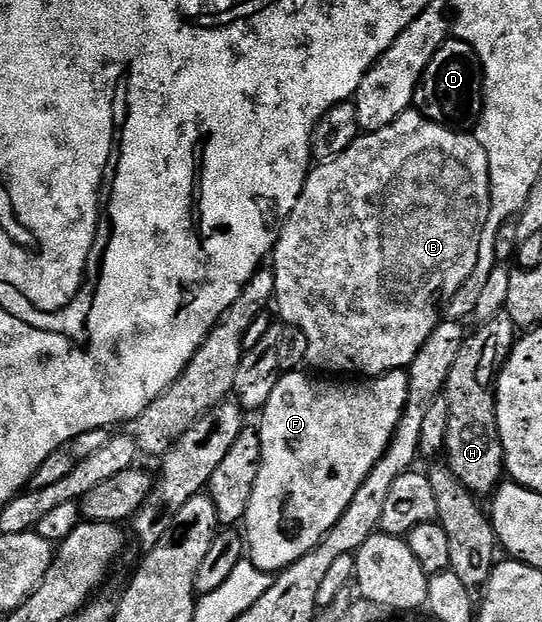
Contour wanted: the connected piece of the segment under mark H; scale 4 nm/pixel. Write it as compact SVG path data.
M501 313L488 324L475 328L465 338L446 388L448 432L446 433L446 465L458 477L467 491L477 497L491 496L506 475L504 450L500 444L500 428L496 422L496 392L494 380L510 357L518 338L516 323L507 313Z

